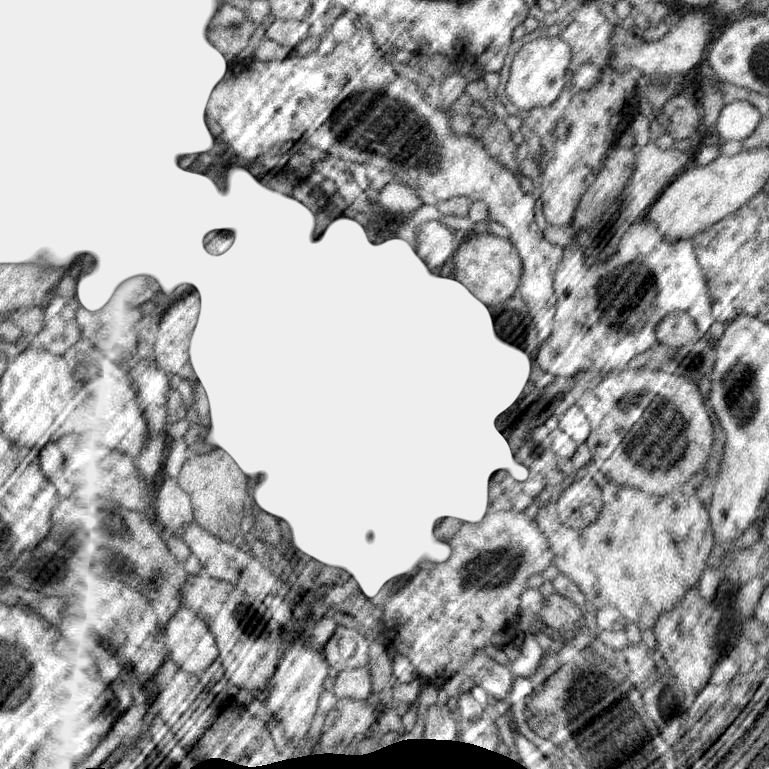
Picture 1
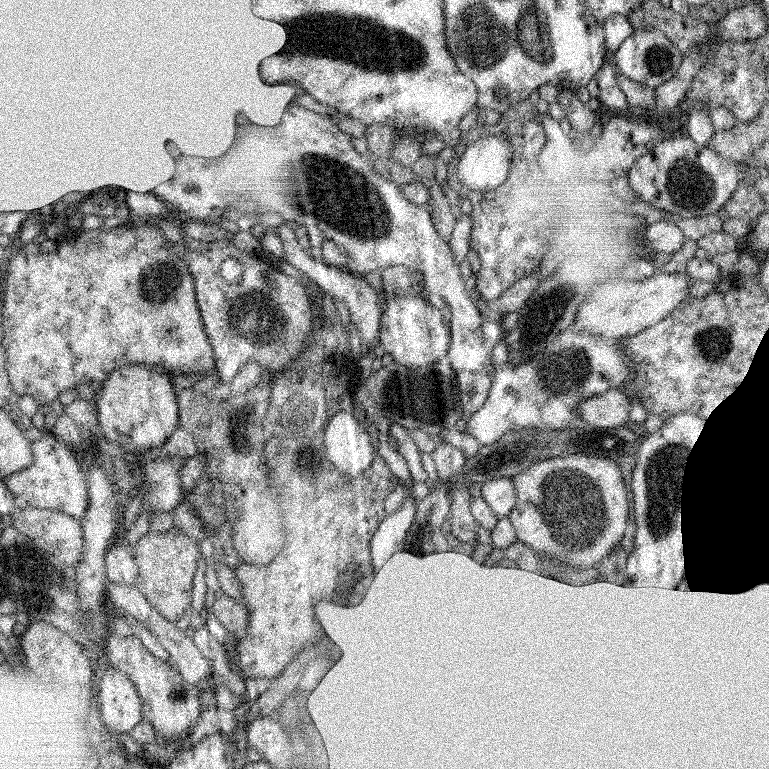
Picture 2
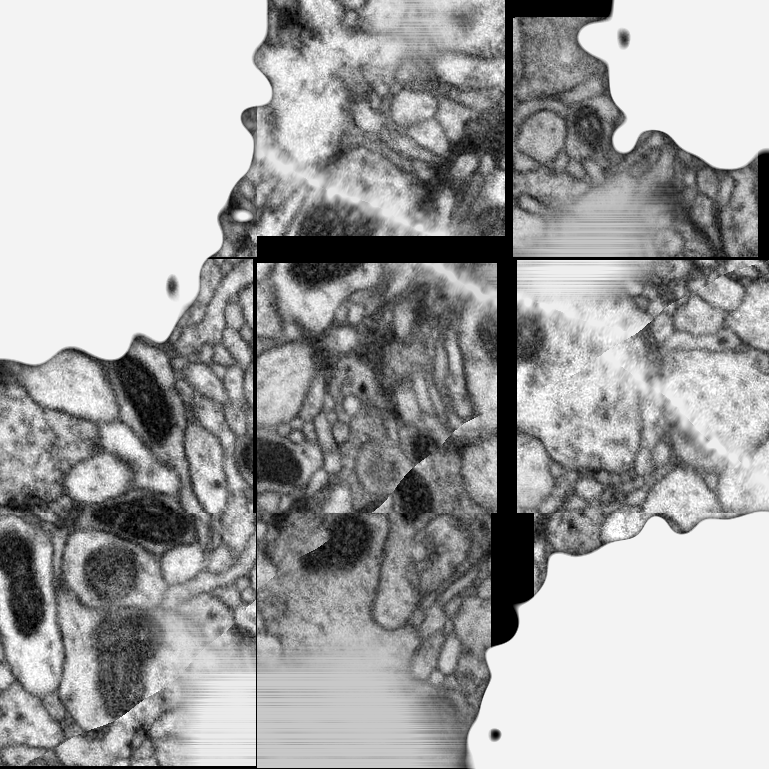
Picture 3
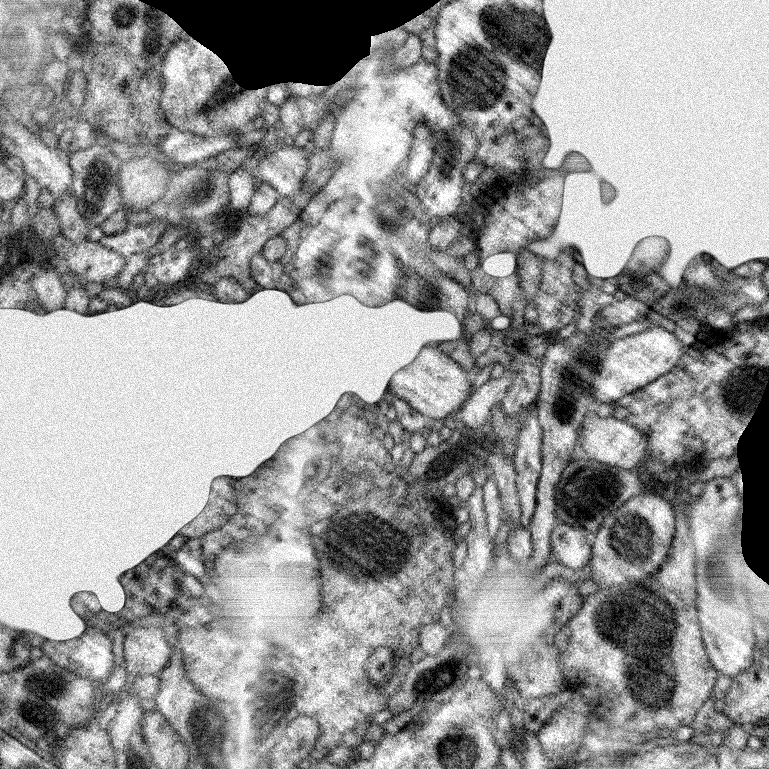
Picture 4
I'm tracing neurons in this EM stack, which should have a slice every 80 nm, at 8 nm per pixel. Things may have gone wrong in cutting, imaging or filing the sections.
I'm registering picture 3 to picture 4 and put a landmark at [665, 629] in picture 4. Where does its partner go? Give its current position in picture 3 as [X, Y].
[97, 651]

